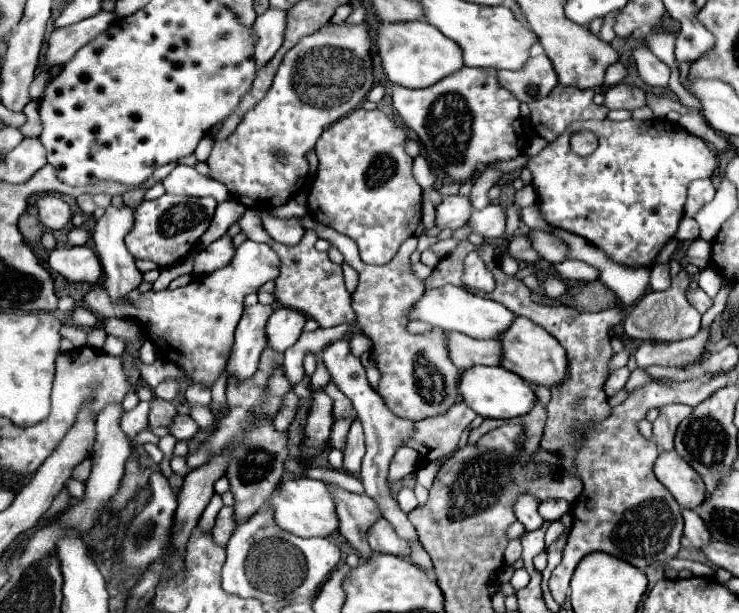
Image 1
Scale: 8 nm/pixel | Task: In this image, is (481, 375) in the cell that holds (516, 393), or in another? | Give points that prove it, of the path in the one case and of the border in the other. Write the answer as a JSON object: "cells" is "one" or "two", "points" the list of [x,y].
{"cells":"one","points":[[506,397]]}

